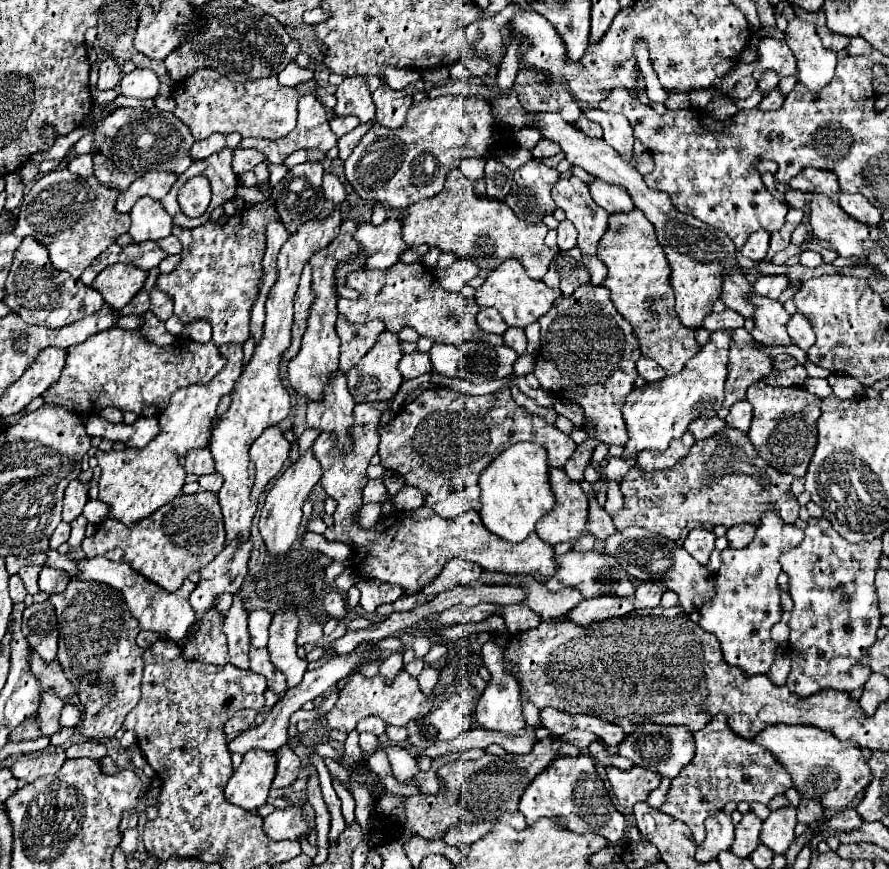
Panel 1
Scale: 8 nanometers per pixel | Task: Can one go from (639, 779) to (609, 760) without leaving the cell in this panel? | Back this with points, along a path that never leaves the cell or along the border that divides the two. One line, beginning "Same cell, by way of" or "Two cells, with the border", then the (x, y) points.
Two cells, with the border (605, 767), (616, 766), (621, 770), (630, 770), (634, 765)

